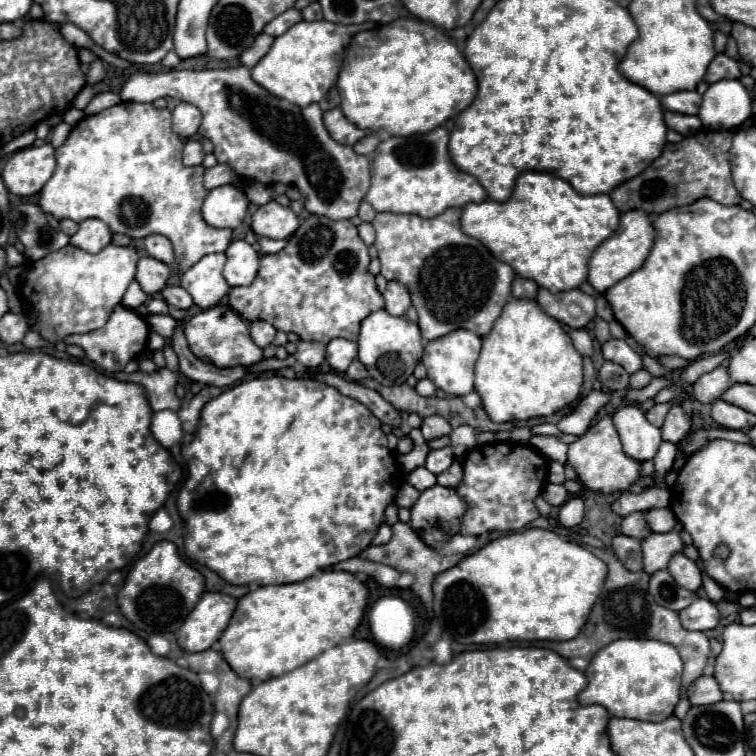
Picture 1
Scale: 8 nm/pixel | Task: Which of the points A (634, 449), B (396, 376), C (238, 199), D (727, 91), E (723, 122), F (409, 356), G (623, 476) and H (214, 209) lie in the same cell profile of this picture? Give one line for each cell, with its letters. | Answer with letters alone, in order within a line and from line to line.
A
B F
C H
D E
G

